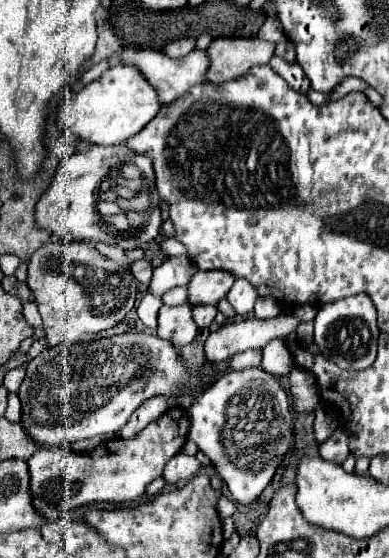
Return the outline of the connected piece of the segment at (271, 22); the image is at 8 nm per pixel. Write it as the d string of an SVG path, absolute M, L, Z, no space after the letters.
M267 16L267 18L265 18L265 22L263 22L263 26L259 28L257 36L259 36L261 40L273 42L273 44L277 44L281 38L285 38L283 28L281 28L281 24L279 24L279 20L277 20L275 16Z

